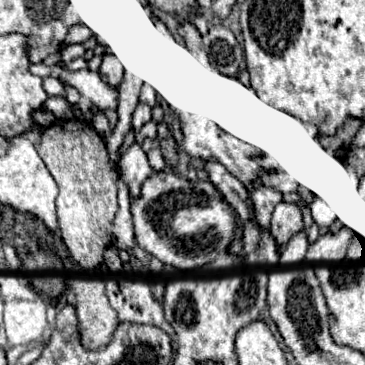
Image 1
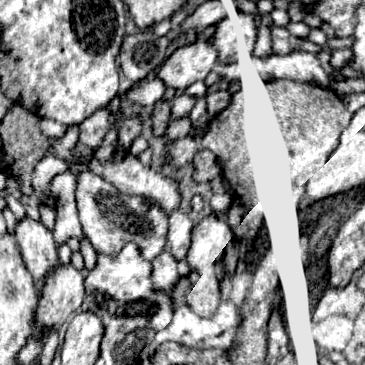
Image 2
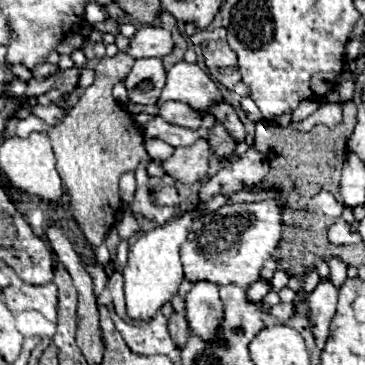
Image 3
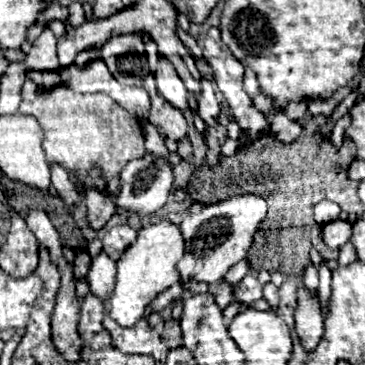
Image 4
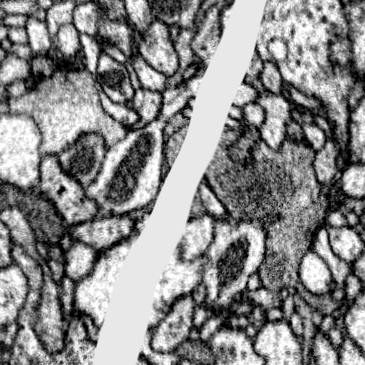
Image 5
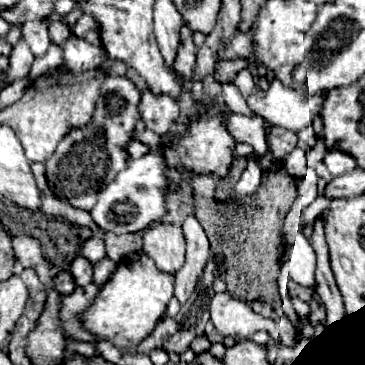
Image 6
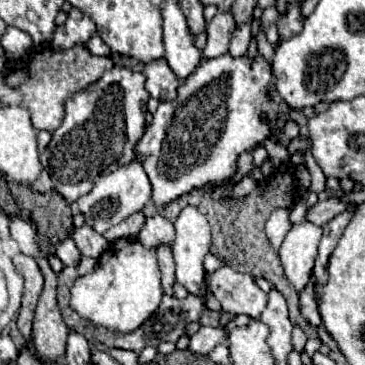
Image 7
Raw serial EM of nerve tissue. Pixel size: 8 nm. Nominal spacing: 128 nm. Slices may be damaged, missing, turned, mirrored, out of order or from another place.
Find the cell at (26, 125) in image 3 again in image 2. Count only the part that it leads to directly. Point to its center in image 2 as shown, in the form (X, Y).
(353, 102)

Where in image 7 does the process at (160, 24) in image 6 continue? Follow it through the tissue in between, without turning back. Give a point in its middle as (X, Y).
(183, 57)

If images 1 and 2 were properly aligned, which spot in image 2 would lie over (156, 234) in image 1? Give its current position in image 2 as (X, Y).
(182, 186)

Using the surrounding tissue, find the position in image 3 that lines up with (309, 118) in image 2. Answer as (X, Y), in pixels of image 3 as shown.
(86, 139)

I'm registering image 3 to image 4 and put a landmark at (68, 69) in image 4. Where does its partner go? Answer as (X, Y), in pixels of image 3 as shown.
(77, 91)

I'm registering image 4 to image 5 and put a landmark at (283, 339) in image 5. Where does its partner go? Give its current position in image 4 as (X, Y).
(258, 328)

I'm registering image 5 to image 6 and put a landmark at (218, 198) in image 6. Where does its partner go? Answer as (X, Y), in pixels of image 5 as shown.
(241, 178)

